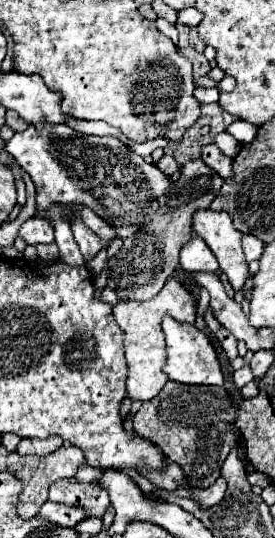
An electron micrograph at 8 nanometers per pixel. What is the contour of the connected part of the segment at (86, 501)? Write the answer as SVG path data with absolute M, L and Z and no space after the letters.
M59 479L49 489L49 501L65 505L81 505L87 509L89 517L103 517L109 497L107 491L99 489L95 483L81 483L75 479Z

